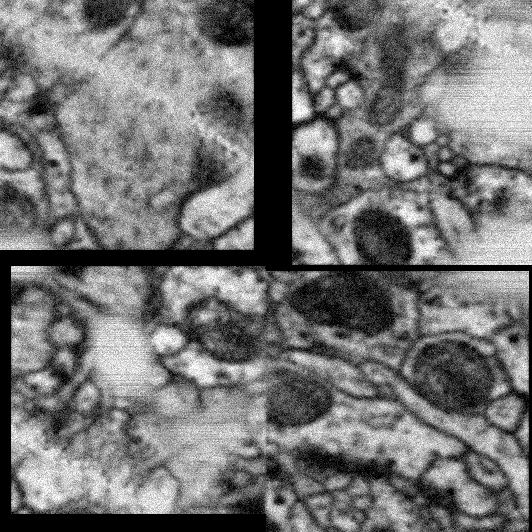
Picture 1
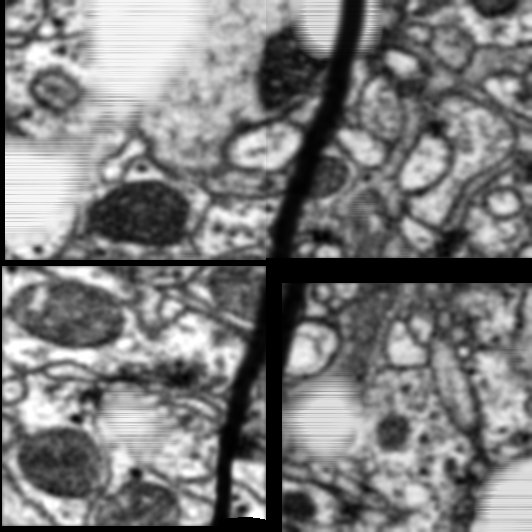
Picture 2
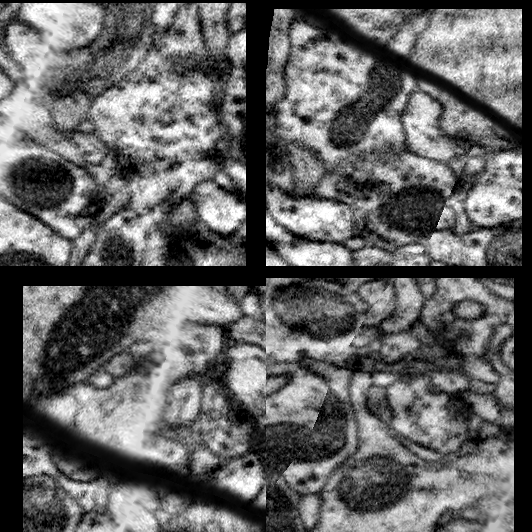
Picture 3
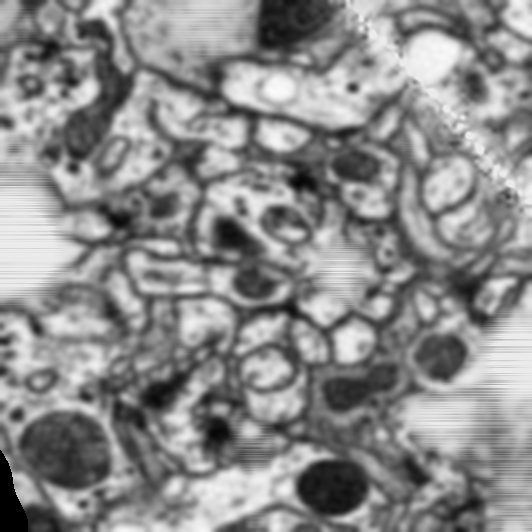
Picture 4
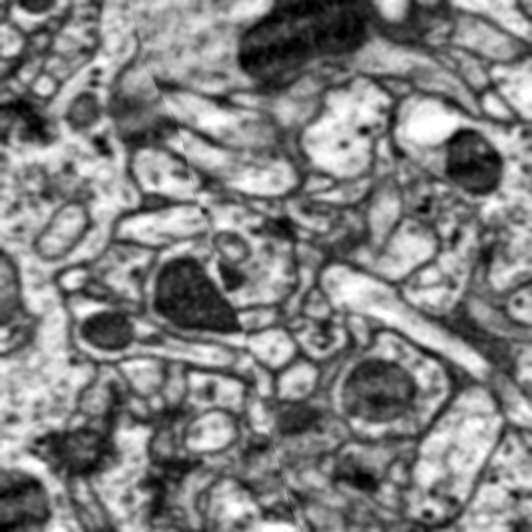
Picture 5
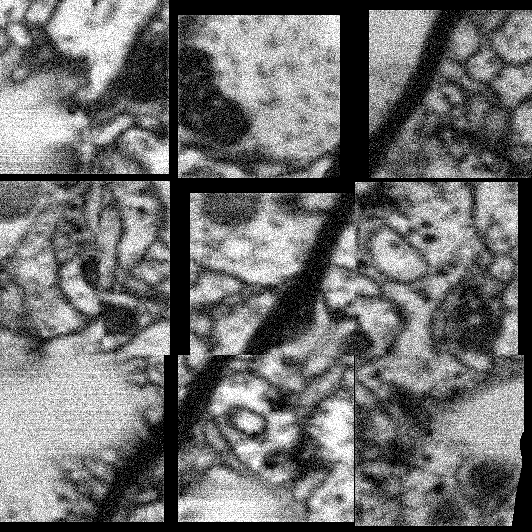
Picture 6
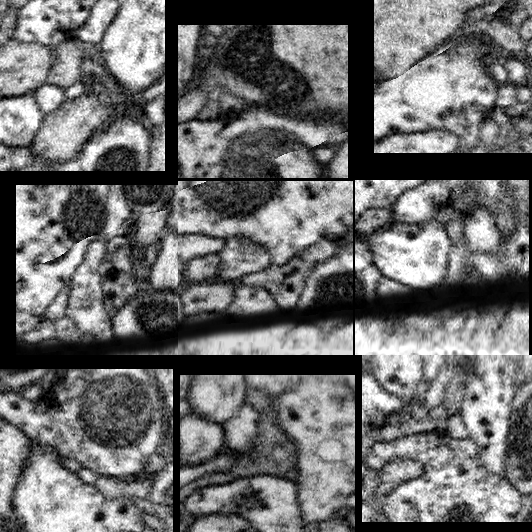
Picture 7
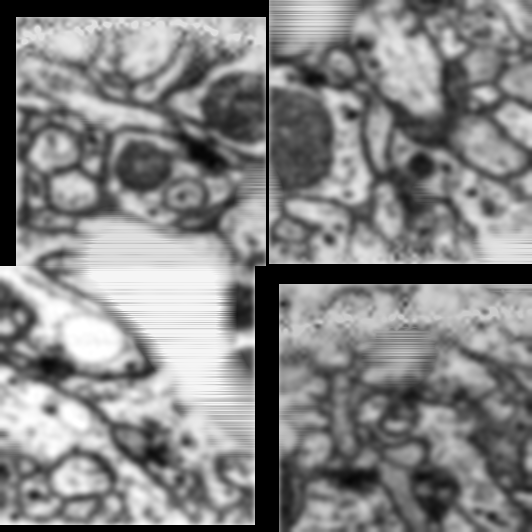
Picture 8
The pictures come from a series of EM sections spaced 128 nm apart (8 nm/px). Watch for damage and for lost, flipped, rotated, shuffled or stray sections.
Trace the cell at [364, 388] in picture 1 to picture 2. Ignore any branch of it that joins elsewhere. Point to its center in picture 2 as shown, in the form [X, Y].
[91, 274]

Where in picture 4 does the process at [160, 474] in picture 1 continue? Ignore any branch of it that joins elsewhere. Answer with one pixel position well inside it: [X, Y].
[449, 181]

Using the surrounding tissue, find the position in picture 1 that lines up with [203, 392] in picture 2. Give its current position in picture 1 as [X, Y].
[400, 475]

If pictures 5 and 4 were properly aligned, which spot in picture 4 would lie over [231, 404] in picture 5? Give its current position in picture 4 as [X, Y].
[278, 339]

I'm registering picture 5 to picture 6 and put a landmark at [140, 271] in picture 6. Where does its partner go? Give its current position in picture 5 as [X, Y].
[347, 206]

